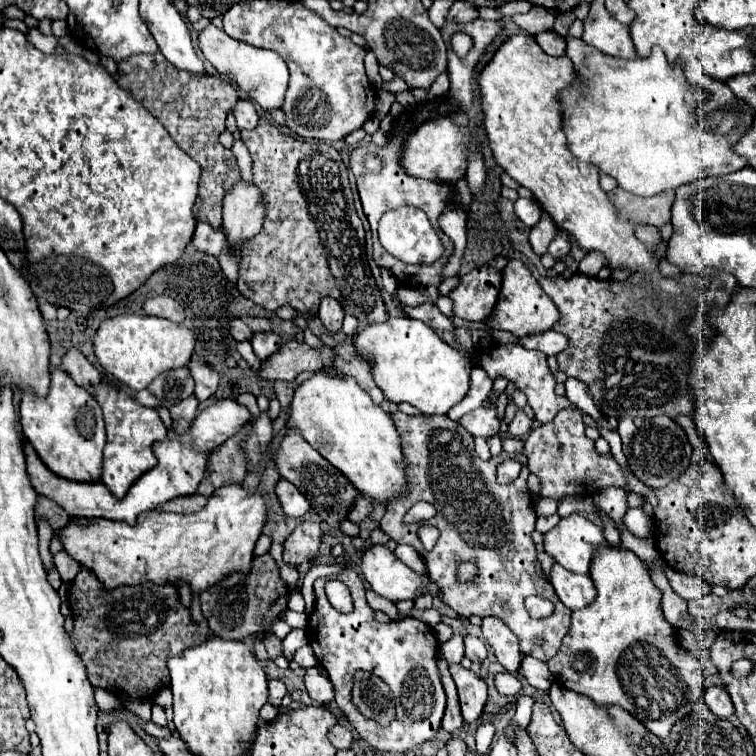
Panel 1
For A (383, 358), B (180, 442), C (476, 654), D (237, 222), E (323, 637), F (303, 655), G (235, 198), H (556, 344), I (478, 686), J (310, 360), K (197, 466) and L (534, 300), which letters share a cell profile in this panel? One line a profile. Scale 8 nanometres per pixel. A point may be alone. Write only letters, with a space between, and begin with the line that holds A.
A
B K
C
D G
E
F
H
I
J
L

